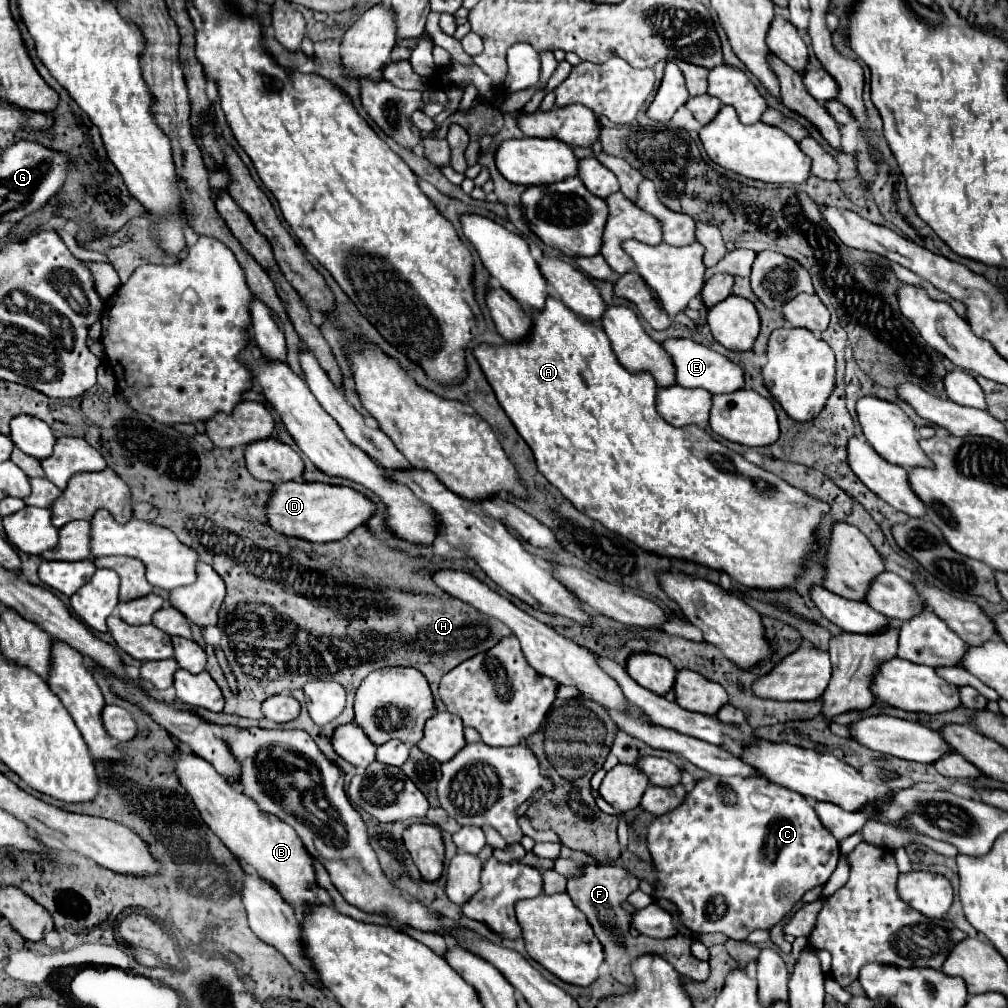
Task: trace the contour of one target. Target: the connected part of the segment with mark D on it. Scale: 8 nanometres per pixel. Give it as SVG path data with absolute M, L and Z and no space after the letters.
M283 482L275 488L267 506L267 522L285 536L297 536L311 542L331 542L349 536L355 528L363 526L377 506L349 486L331 486L323 482Z

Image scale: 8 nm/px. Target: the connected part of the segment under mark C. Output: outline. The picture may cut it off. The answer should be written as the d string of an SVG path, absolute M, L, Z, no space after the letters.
M709 776L709 778L699 780L697 786L685 796L685 802L679 808L663 814L651 822L649 832L647 832L647 846L653 856L653 862L657 868L657 878L659 878L659 884L655 888L655 896L675 902L681 912L679 918L681 918L683 926L687 926L689 930L693 930L693 932L723 932L727 938L733 938L733 940L745 940L753 930L759 930L759 928L771 930L771 926L775 926L785 914L789 914L793 910L795 902L801 900L807 890L815 888L817 884L825 884L829 880L831 872L837 866L837 858L841 854L839 842L823 828L823 824L819 822L819 818L811 806L811 800L793 792L793 790L775 786L773 782L765 780L763 776L747 776L747 778L743 778L743 776Z

